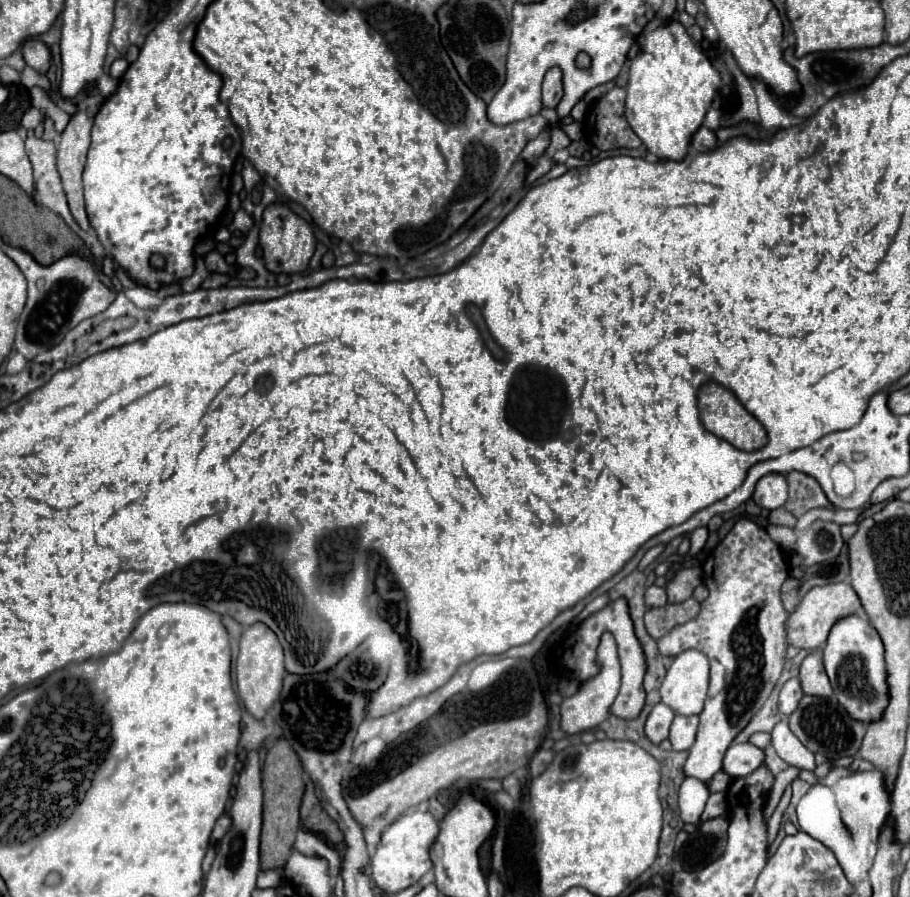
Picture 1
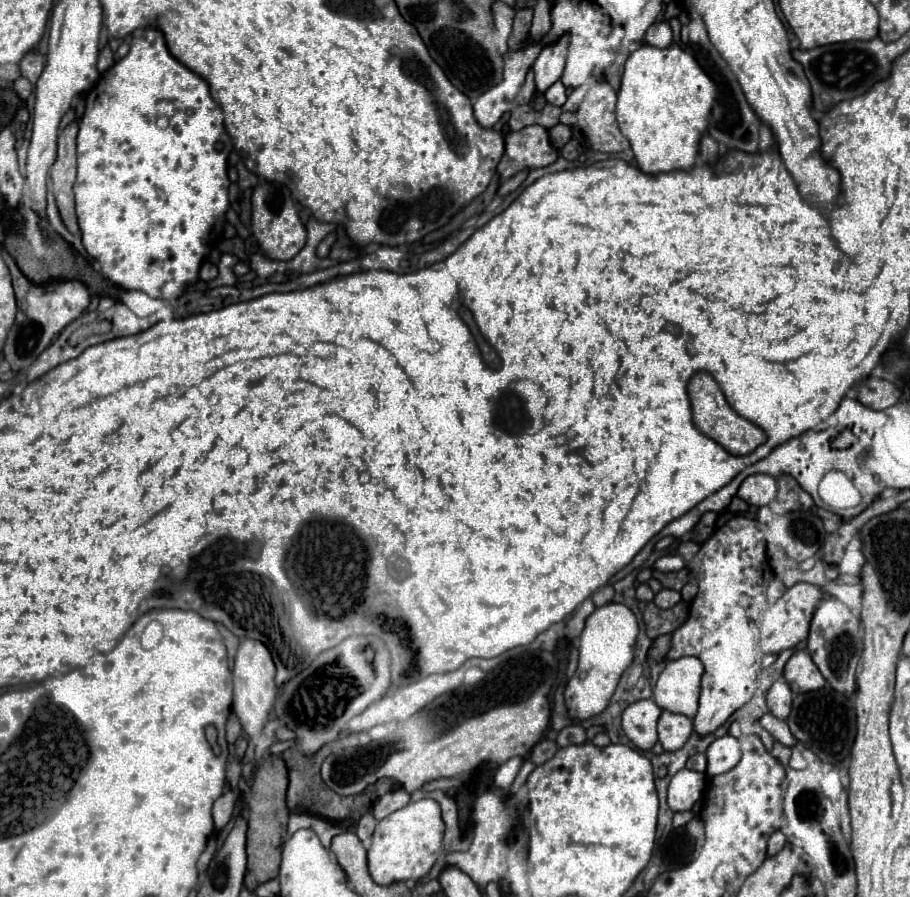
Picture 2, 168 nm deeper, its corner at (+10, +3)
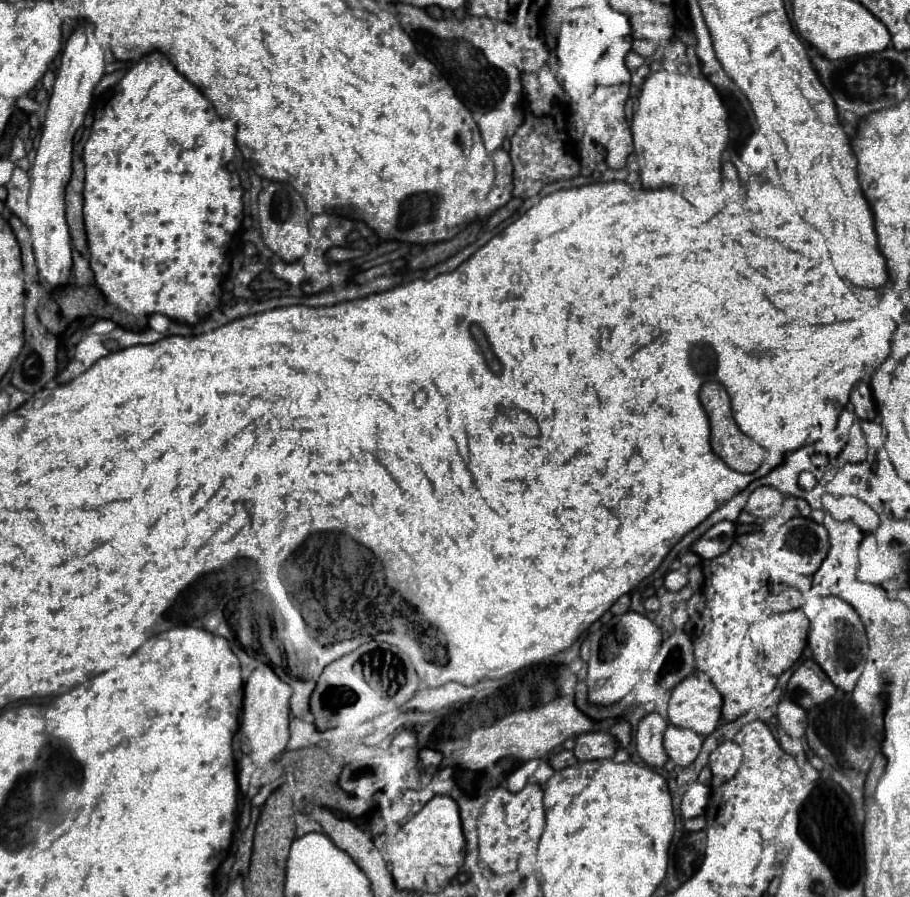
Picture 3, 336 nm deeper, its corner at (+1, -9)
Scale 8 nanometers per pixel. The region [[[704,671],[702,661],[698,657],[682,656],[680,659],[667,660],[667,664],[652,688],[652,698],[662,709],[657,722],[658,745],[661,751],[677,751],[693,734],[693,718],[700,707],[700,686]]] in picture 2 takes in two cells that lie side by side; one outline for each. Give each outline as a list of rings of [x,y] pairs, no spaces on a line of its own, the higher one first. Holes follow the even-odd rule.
[[[682,656],[667,664],[652,688],[652,698],[660,709],[693,719],[700,707],[700,686],[704,671],[698,657]]]
[[[662,710],[657,722],[658,745],[661,751],[677,751],[693,734],[693,719],[679,713]]]

